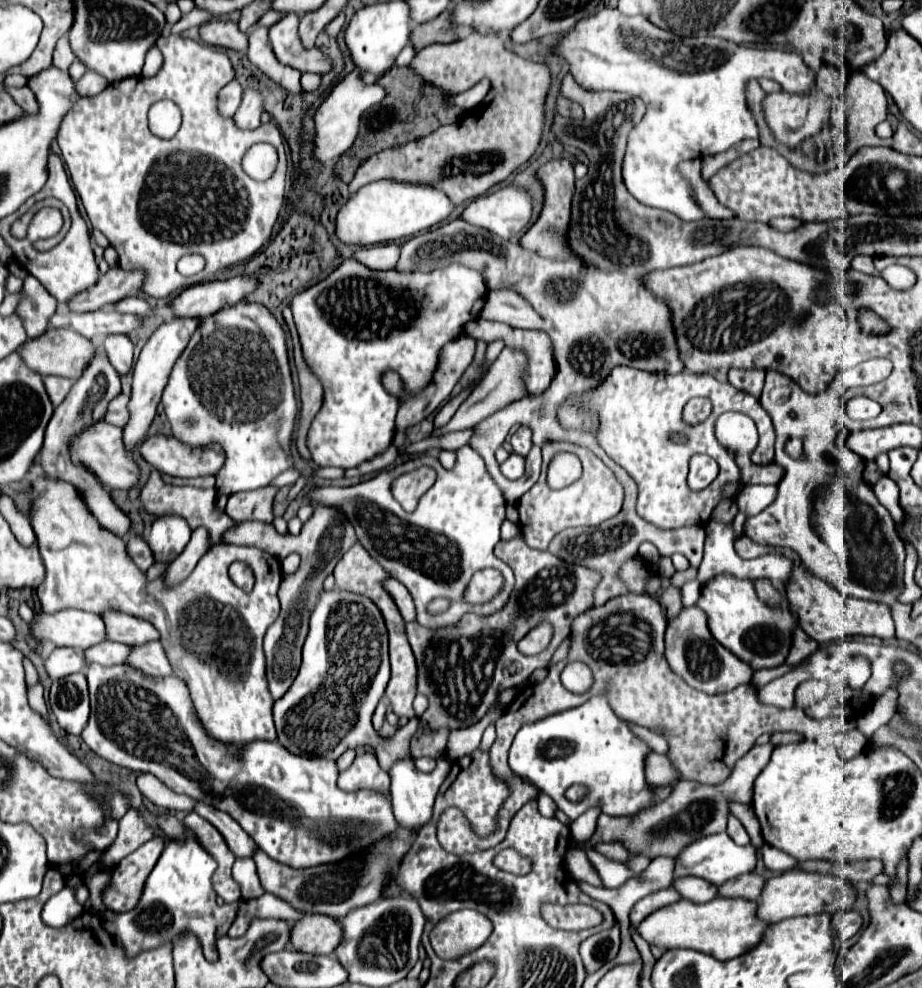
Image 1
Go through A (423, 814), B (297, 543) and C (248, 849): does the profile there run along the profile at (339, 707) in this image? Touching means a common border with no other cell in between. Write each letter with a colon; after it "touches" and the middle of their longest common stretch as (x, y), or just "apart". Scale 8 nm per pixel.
A: touches (399, 760)
B: touches (302, 646)
C: apart

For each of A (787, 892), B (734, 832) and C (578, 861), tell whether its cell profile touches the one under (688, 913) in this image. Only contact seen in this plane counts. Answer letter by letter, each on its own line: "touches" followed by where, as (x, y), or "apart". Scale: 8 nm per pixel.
A: touches (757, 916)
B: apart
C: apart

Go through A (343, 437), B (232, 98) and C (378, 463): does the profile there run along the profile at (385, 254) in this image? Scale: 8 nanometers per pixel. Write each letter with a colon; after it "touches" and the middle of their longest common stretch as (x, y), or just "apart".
A: touches (370, 267)
B: apart
C: apart

